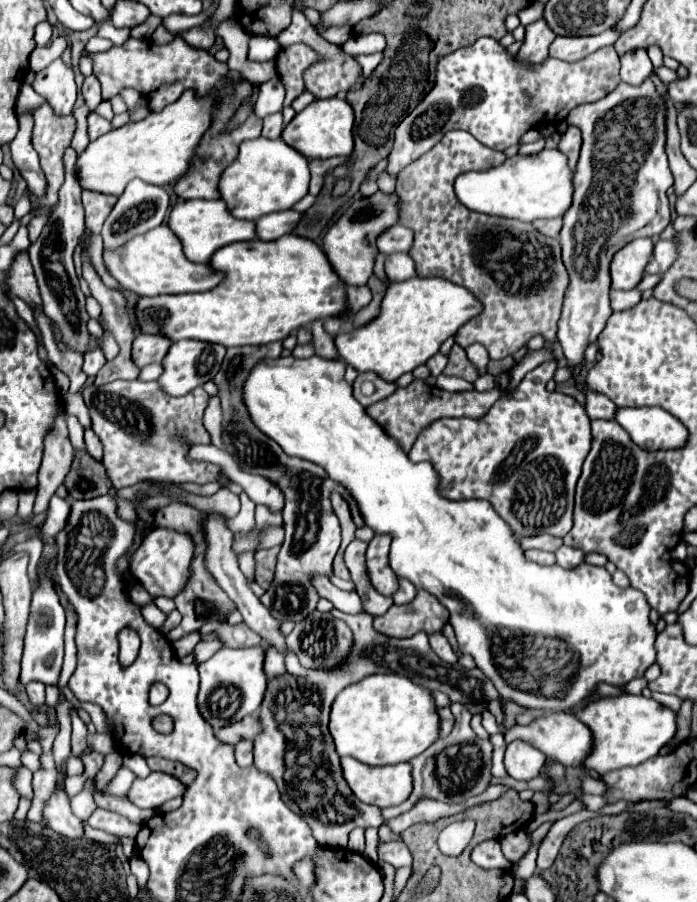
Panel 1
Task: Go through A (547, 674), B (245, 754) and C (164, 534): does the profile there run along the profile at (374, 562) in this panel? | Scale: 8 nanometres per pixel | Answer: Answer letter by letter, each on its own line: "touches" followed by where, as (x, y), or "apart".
A: touches (388, 552)
B: apart
C: apart

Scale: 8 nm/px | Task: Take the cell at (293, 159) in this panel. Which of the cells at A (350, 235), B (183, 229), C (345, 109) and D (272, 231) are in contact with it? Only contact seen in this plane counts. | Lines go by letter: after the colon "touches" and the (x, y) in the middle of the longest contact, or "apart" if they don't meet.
A: apart
B: touches (233, 214)
C: touches (294, 149)
D: touches (273, 211)

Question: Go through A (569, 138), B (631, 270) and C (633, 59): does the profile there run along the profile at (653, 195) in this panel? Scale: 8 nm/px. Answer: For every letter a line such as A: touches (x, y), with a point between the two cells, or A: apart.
A: touches (581, 143)
B: touches (618, 251)
C: touches (633, 84)

